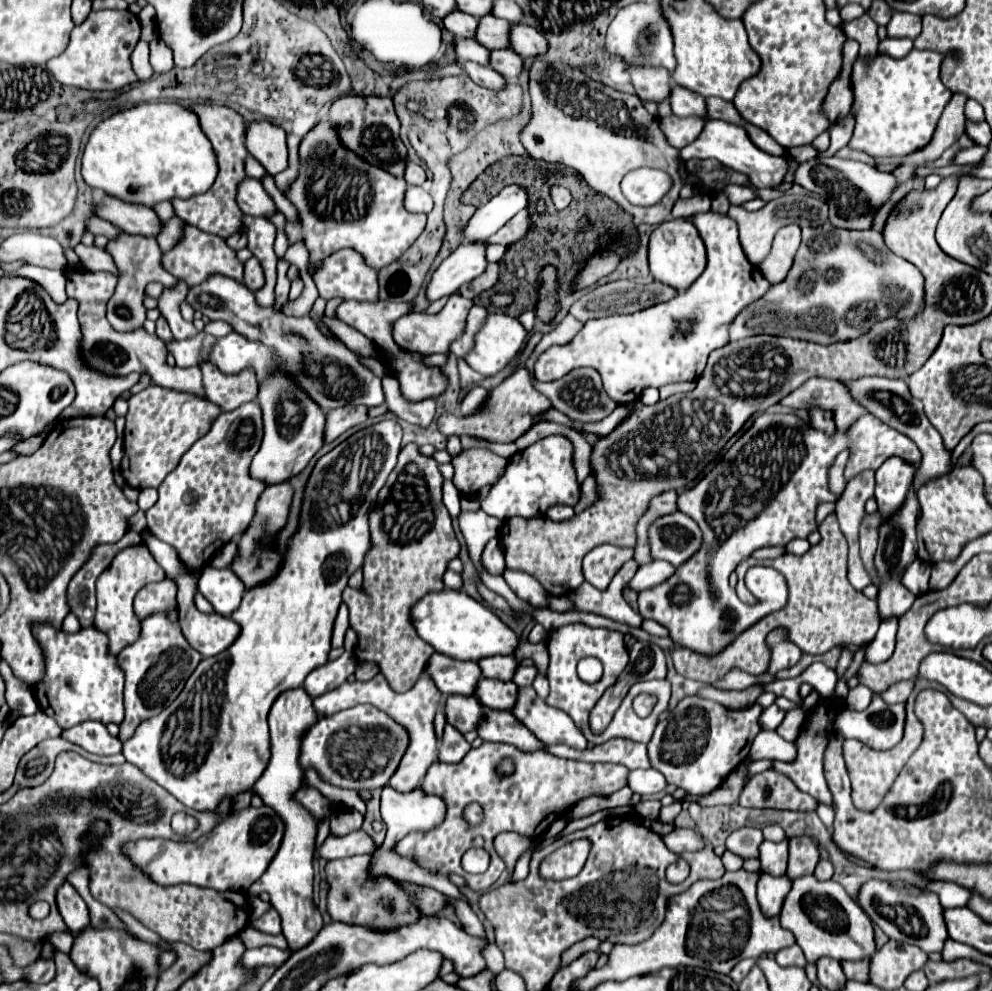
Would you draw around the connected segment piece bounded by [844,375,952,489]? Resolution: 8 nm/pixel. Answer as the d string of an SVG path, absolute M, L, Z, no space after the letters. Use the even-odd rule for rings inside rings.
M874 375L874 377L852 379L852 381L844 383L844 385L848 387L852 399L856 403L860 403L870 415L876 415L882 423L886 423L888 427L900 431L902 435L912 437L912 441L916 443L916 447L922 453L922 465L916 471L914 489L918 489L924 481L928 481L932 477L938 477L938 475L944 475L944 473L952 471L952 467L950 467L950 455L952 453L944 449L940 433L928 423L928 417L926 417L926 413L922 409L922 403L910 395L910 389L908 389L904 379L888 379L888 377L876 377Z

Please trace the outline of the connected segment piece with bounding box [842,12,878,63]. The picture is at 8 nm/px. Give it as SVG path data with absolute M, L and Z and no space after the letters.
M864 13L856 21L850 21L850 23L844 23L842 29L846 31L846 35L850 39L856 39L860 43L859 57L866 61L870 61L870 57L876 57L878 53L878 37L876 37L876 23L872 21L872 18L868 13Z

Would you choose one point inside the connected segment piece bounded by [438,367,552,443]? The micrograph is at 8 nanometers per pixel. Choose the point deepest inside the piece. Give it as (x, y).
(508, 411)

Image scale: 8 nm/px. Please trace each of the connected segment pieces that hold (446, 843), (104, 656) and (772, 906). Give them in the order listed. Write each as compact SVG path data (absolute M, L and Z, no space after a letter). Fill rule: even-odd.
M484 741L478 749L470 749L468 755L456 765L442 763L442 761L436 761L430 765L422 781L422 789L438 789L438 795L448 805L444 823L440 823L440 827L434 827L432 831L426 831L426 833L420 833L420 831L408 833L396 845L396 851L432 871L440 871L444 875L448 873L462 875L470 889L482 893L490 889L506 869L506 863L494 849L494 837L498 833L514 831L524 837L540 839L544 833L544 825L548 829L558 819L558 815L568 813L578 801L590 795L610 795L622 789L626 785L626 775L628 775L628 769L614 763L570 761L570 759L548 755L544 751L526 753L506 743ZM504 757L510 757L516 763L516 771L510 777L500 777L496 773L496 767ZM470 803L480 803L484 811L484 819L478 825L468 825L468 821L464 821L462 817L464 807ZM470 847L482 847L492 857L488 871L478 875L478 885L472 883L472 877L466 875L466 871L460 865L462 855Z
M32 623L32 631L36 635L36 641L40 641L40 647L44 647L44 679L40 681L40 687L32 687L40 709L54 717L56 723L62 729L70 729L84 721L100 721L100 723L116 723L120 725L124 719L124 703L122 703L122 689L124 689L124 671L116 663L116 655L108 653L108 637L106 633L98 631L96 627L80 629L78 633L64 633L62 629L52 627L50 623Z
M760 873L758 879L758 903L764 915L774 917L780 913L780 907L784 903L784 895L788 895L792 883L788 877L772 877L766 873Z

